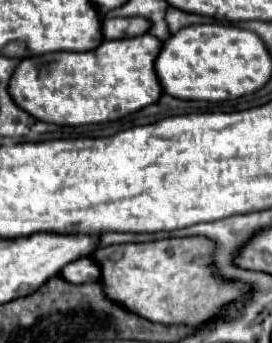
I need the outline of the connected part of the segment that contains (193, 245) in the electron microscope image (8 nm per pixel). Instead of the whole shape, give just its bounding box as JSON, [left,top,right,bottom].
[93,237,249,325]

